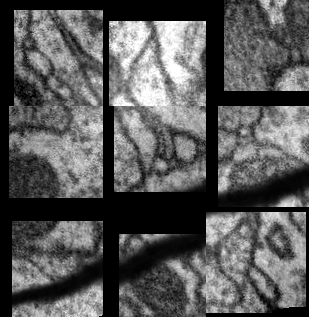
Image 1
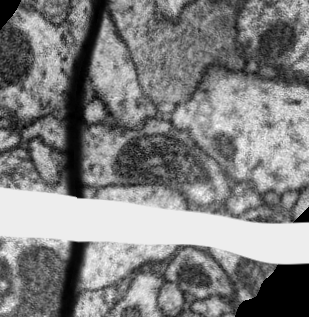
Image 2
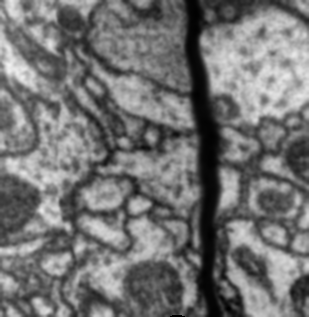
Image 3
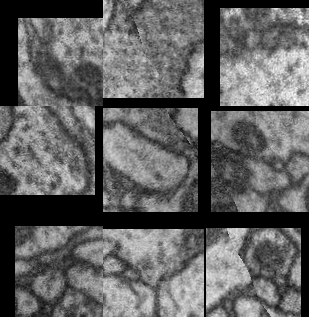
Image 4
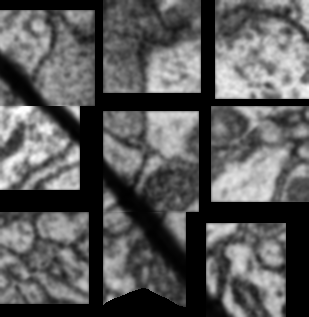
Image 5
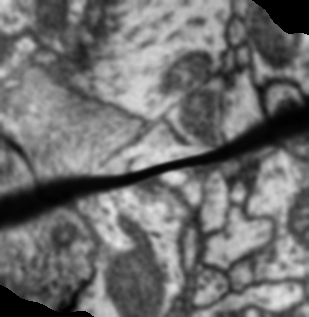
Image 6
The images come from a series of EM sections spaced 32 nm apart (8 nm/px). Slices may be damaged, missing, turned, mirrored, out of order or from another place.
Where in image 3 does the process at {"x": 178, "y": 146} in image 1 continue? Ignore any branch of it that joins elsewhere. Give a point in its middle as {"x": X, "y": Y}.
{"x": 153, "y": 134}

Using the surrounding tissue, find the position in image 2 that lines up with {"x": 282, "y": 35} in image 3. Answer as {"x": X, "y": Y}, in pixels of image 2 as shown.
{"x": 304, "y": 110}

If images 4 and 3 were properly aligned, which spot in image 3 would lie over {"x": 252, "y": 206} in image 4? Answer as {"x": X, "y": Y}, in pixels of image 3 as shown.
{"x": 228, "y": 174}

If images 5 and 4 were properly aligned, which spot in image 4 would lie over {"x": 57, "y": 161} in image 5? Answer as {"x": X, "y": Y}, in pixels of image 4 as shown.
{"x": 96, "y": 230}

